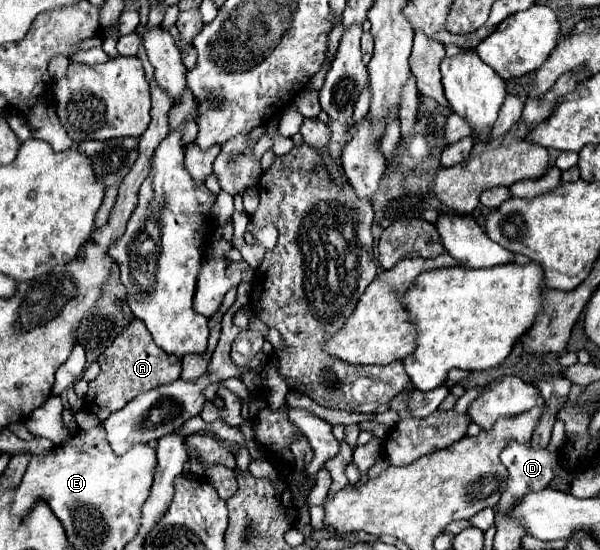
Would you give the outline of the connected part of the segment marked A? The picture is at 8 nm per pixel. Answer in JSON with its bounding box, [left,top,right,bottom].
[85,318,181,422]

